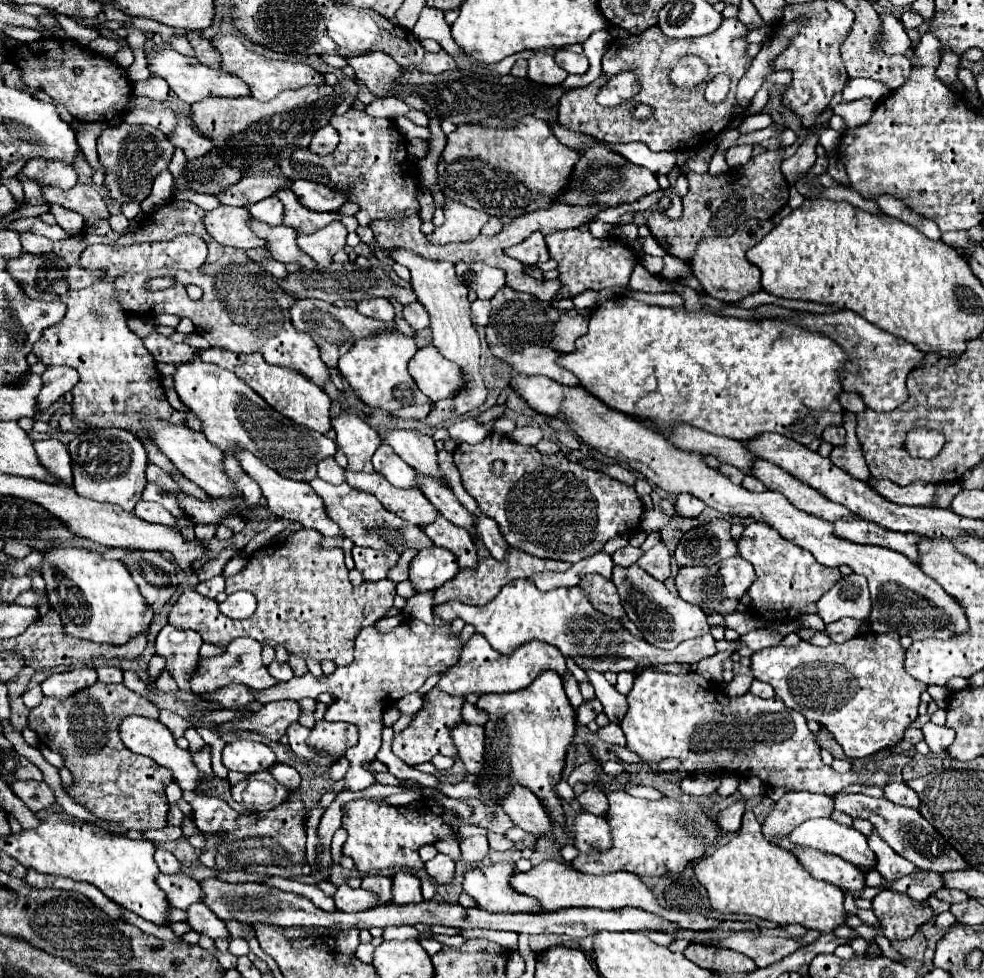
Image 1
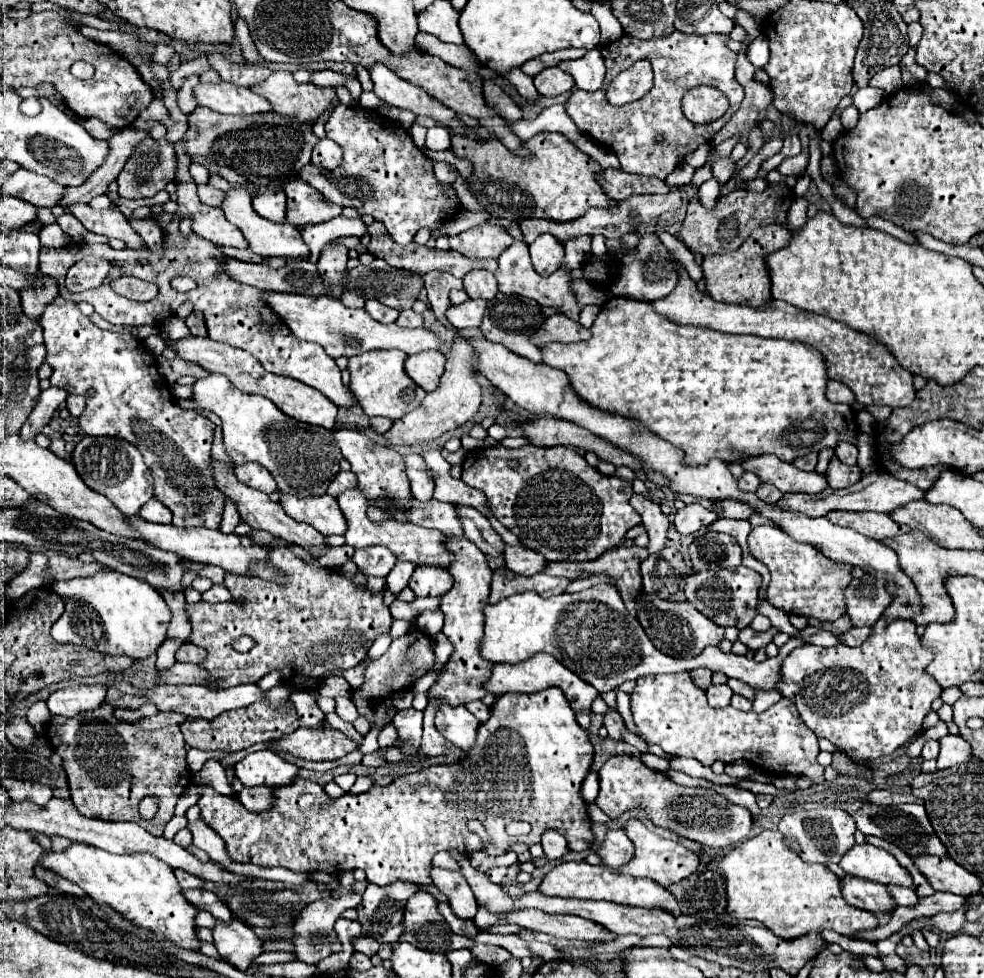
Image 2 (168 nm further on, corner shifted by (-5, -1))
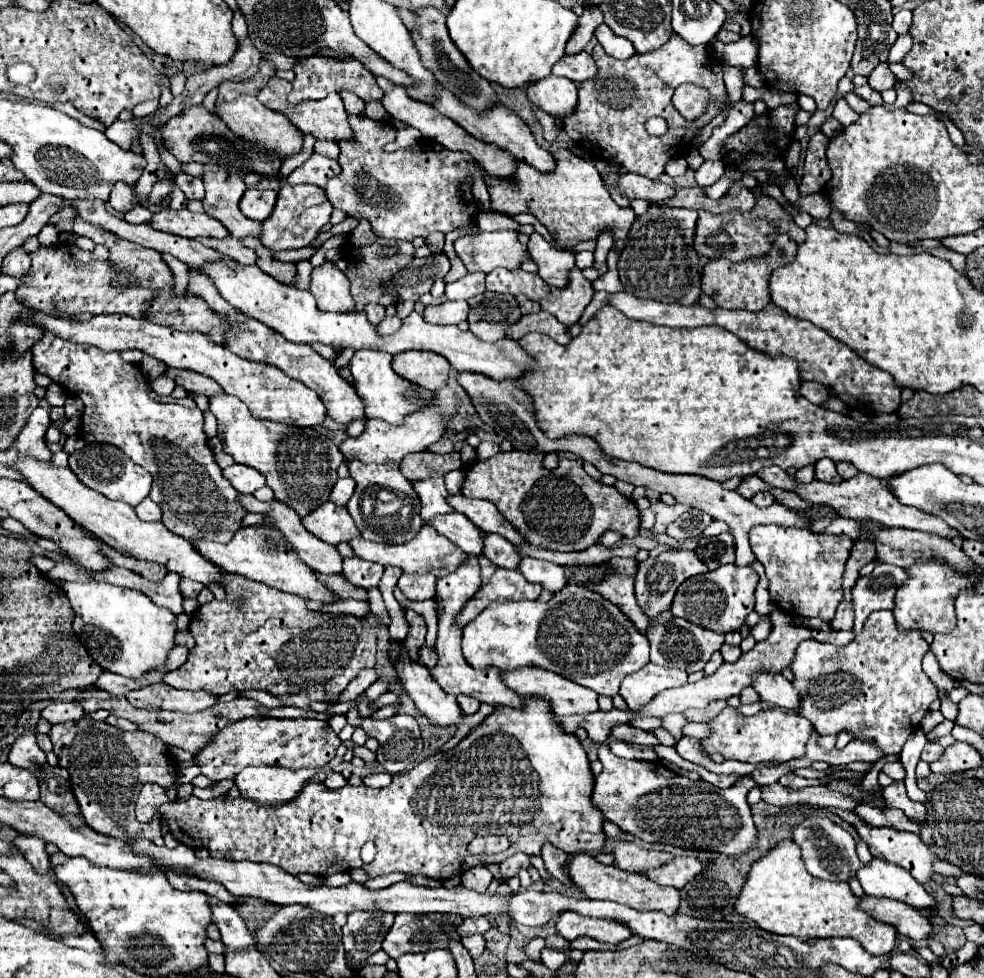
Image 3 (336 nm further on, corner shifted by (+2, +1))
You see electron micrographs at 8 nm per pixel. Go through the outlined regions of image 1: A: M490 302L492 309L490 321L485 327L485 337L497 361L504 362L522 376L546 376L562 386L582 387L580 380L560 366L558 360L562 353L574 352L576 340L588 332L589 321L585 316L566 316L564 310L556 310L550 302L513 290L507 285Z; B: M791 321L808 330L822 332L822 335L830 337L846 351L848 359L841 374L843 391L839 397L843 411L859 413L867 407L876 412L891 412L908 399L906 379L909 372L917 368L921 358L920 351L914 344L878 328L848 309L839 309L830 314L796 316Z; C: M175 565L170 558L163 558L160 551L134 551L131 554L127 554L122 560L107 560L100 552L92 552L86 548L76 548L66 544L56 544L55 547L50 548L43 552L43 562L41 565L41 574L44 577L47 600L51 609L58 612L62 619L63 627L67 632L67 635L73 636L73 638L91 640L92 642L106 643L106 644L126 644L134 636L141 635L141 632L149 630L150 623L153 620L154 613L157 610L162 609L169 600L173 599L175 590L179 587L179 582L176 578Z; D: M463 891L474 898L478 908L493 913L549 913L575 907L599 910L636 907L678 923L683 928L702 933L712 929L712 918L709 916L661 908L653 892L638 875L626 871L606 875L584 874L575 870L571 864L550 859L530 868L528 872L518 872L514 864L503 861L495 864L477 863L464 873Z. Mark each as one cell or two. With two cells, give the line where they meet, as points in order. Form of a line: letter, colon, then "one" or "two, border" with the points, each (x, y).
A: two, border (563, 313), (555, 322), (552, 332), (553, 337), (548, 342), (561, 353)
B: two, border (843, 391), (854, 391), (866, 406)
C: two, border (120, 561), (127, 567), (141, 596), (155, 610)
D: two, border (515, 870), (508, 878), (509, 885), (515, 891), (531, 896), (537, 902), (540, 911)

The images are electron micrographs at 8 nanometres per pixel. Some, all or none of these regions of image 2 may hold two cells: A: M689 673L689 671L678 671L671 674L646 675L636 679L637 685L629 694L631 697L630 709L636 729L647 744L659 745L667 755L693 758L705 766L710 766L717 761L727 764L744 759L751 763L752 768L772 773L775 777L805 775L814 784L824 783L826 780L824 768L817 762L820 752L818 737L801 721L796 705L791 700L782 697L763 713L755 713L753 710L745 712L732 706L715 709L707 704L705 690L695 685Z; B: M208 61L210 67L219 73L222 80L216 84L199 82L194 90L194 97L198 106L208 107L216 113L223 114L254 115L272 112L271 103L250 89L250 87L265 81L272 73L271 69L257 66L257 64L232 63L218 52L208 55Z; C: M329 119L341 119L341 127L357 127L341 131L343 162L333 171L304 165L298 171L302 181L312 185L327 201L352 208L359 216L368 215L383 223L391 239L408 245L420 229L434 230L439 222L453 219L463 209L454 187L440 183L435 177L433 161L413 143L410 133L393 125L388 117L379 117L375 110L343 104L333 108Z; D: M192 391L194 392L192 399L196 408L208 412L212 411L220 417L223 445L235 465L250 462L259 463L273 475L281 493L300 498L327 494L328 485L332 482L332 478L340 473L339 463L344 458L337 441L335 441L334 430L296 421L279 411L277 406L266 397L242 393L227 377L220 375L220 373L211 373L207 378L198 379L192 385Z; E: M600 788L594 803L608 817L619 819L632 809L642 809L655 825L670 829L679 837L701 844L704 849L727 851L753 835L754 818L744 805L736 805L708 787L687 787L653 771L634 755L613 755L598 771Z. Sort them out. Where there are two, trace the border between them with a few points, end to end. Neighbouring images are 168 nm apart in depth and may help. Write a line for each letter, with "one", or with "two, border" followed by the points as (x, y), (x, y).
A: one
B: two, border (222, 80), (236, 85), (249, 88)
C: one
D: one
E: one

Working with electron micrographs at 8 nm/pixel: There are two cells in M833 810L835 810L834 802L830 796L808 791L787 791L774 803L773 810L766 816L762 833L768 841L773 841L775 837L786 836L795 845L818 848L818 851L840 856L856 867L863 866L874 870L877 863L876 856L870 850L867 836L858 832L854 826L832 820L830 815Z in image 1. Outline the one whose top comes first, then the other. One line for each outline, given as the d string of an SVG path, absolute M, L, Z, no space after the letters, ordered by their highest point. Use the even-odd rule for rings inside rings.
M787 791L766 816L762 833L766 840L790 835L805 820L830 817L835 810L832 797L808 791Z
M831 817L805 820L790 831L790 842L795 845L818 848L850 862L850 864L874 870L876 856L870 850L867 836L861 834L854 826L840 824Z

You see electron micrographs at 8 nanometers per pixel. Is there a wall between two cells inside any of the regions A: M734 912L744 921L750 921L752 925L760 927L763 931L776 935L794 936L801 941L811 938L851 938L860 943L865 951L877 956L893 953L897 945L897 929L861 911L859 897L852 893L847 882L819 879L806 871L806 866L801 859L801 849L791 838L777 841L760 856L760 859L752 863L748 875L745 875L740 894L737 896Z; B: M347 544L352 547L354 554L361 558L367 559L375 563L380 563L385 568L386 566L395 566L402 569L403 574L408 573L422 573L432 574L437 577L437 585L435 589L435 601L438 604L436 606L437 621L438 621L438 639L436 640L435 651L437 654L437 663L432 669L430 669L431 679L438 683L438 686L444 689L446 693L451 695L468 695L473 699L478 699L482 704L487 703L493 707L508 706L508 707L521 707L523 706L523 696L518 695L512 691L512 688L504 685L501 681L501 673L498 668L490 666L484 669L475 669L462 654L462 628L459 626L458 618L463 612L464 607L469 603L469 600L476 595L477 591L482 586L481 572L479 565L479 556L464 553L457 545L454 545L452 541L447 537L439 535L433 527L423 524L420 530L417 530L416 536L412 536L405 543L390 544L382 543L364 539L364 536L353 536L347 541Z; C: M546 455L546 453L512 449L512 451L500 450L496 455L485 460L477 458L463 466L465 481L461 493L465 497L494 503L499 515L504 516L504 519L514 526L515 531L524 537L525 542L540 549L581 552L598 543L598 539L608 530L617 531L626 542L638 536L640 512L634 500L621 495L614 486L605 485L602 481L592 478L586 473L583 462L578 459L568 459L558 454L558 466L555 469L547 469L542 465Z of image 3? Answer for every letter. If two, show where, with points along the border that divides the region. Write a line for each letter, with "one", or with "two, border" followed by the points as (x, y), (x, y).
A: one
B: two, border (467, 554), (450, 574), (437, 578)
C: one

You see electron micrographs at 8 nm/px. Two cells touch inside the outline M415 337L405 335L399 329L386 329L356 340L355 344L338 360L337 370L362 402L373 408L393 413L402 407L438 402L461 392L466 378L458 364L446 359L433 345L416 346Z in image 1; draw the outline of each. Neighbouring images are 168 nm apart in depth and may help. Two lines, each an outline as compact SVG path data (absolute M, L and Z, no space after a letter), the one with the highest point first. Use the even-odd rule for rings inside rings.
M386 329L356 340L355 344L338 360L337 370L362 402L373 408L393 413L402 407L429 403L410 377L408 363L418 351L415 337L405 335L399 329Z
M433 345L418 349L408 363L408 371L430 402L454 396L466 385L462 368L446 359Z

